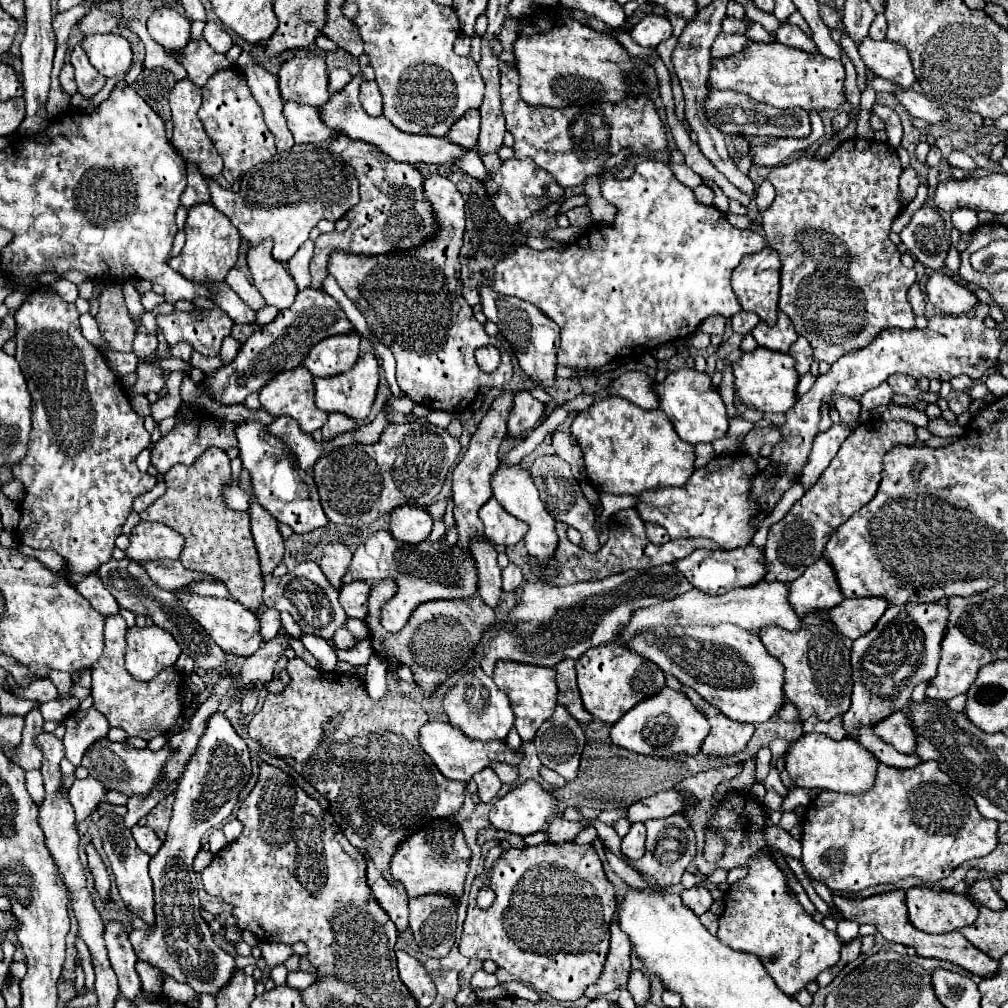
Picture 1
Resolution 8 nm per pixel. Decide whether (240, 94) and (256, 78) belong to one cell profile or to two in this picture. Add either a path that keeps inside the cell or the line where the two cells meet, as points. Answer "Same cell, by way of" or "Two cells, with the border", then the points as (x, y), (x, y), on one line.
Two cells, with the border (236, 65), (247, 77), (247, 84), (251, 89), (252, 95), (262, 108), (264, 122), (273, 133), (273, 136), (275, 136), (275, 145), (278, 151)

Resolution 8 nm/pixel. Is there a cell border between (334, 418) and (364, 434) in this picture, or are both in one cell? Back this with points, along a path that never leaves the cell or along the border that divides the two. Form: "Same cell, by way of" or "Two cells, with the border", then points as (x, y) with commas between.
Two cells, with the border (324, 439), (331, 441), (343, 434), (355, 432), (358, 428), (358, 423)

